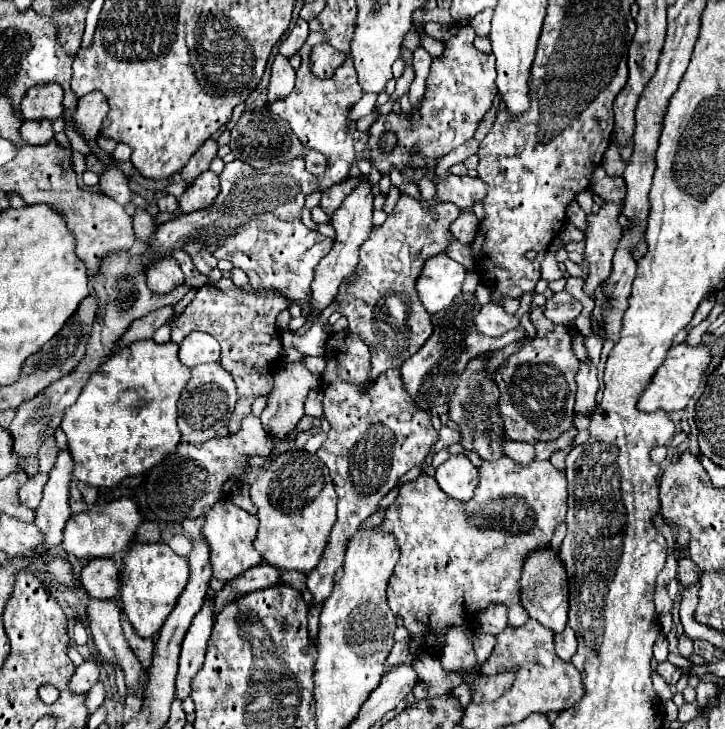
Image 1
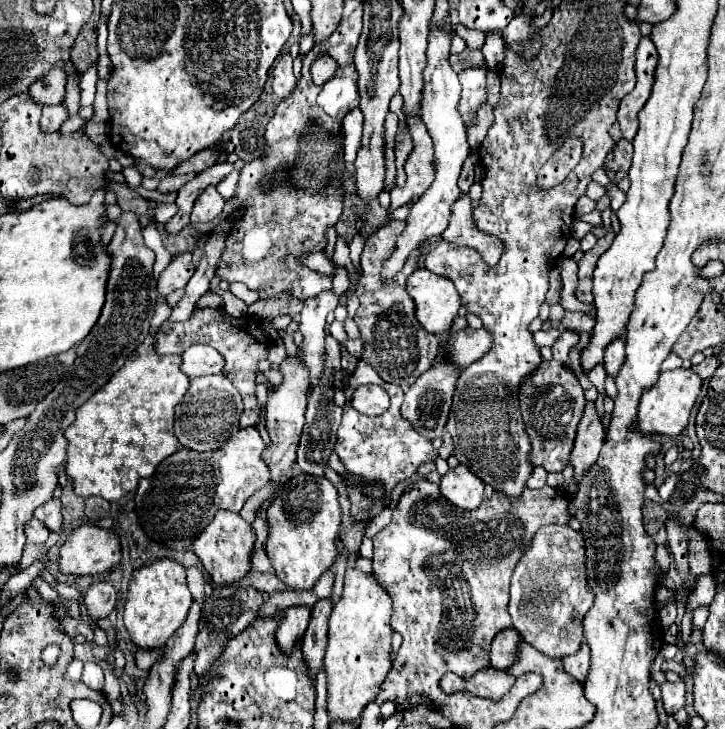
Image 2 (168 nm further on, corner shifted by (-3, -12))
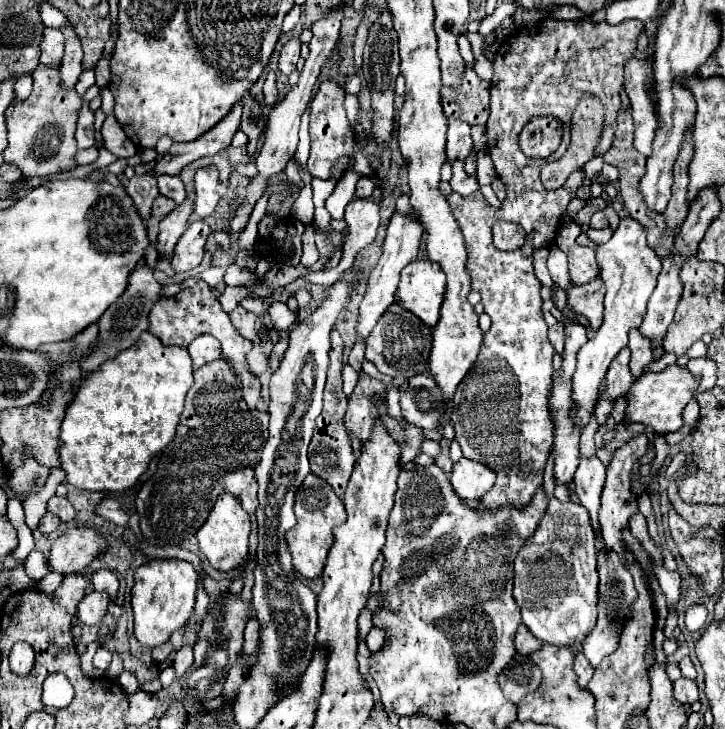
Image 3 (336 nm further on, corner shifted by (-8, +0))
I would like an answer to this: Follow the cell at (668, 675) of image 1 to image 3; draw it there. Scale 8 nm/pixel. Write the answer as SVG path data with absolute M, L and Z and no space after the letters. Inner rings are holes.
M678 678L674 682L674 698L680 704L692 704L698 700L698 686L694 680L688 678Z

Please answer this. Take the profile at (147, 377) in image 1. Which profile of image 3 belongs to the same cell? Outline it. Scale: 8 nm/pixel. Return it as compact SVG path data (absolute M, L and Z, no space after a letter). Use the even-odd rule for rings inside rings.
M142 332L140 338L136 340L136 344L132 344L130 348L126 348L124 352L120 352L120 356L116 356L114 360L106 360L100 370L96 372L90 372L82 382L80 382L80 388L72 400L72 404L68 406L66 410L66 416L62 420L62 426L60 426L60 448L58 448L58 454L60 454L60 468L66 472L66 484L72 484L74 488L80 488L80 490L88 490L88 492L124 492L128 488L132 488L138 478L146 472L152 456L156 452L160 452L164 446L168 446L172 442L172 438L176 436L176 426L178 426L178 418L182 414L182 408L184 408L184 396L188 392L188 388L194 384L194 378L192 378L192 360L190 360L190 354L186 348L180 348L180 346L164 346L156 336L152 336L150 332Z

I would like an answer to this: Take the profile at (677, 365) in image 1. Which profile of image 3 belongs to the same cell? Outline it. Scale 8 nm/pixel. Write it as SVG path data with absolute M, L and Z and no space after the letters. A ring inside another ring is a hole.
M678 364L668 366L662 372L648 372L634 380L634 384L628 388L628 406L626 406L626 418L624 424L636 422L650 426L654 434L670 434L682 428L682 410L692 400L694 388L698 388L698 376L690 374L688 368L680 368Z

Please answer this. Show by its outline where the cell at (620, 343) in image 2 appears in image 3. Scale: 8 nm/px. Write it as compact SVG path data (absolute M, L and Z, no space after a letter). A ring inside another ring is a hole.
M624 348L616 360L610 364L610 370L606 374L606 390L600 394L600 400L596 404L594 416L598 420L598 430L606 424L606 420L612 414L614 402L626 394L626 390L630 388L630 384L636 380L628 368L628 360L630 360L630 352L628 348Z

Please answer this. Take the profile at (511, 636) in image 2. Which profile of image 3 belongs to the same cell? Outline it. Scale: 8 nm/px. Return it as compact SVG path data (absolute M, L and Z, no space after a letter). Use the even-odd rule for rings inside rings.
M520 624L520 628L518 628L514 644L516 644L516 650L524 656L542 648L542 642L536 640L536 636L532 636L532 632L528 632L528 628L524 624Z

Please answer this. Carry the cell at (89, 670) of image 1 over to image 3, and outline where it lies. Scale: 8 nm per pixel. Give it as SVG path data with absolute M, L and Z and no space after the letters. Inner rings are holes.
M100 646L98 652L96 652L96 656L94 656L94 660L92 660L94 668L106 672L108 666L110 666L110 662L112 662L112 652L110 652L106 646Z

